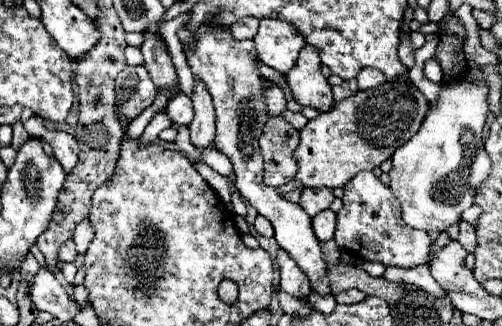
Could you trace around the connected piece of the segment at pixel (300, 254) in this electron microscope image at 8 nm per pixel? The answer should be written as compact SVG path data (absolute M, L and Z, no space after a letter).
M204 22L198 30L178 30L178 38L184 48L190 44L194 46L188 50L186 60L192 68L192 74L196 80L206 84L206 90L212 96L212 104L216 108L216 150L230 158L236 174L236 188L244 200L250 202L258 210L260 216L268 218L274 226L274 238L280 248L288 250L288 254L296 260L296 264L304 270L304 274L310 278L312 288L328 296L328 274L326 274L326 262L322 258L320 244L316 242L316 236L312 234L310 218L304 214L304 210L298 204L292 204L284 200L274 188L264 184L264 160L258 146L258 138L262 134L264 124L268 122L270 114L266 110L264 102L264 78L258 70L258 54L254 48L254 42L240 42L232 36L230 28L212 26L212 22Z

